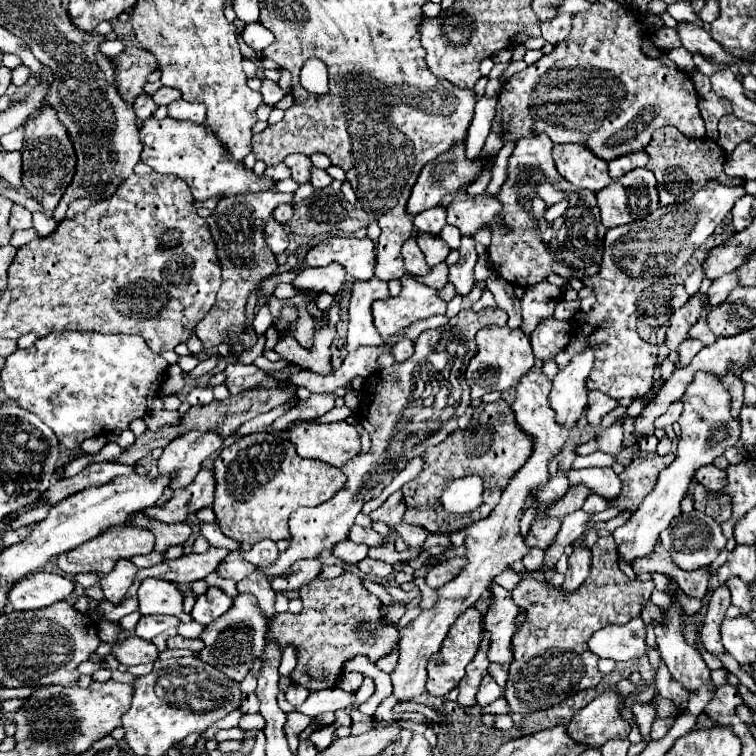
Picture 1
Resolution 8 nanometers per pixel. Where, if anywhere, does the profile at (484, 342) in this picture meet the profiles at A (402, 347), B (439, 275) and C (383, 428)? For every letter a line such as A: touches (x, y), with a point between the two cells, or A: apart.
A: apart
B: apart
C: touches (474, 354)

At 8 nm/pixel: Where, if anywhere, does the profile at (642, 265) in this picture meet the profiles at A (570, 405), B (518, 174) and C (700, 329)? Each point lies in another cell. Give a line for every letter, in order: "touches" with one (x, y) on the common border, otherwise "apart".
A: touches (591, 368)
B: touches (601, 258)
C: apart

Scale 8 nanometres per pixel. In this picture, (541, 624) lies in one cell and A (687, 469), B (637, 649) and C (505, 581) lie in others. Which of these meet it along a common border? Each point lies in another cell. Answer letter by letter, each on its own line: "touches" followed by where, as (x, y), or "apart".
A: touches (616, 546)
B: touches (604, 627)
C: touches (519, 583)

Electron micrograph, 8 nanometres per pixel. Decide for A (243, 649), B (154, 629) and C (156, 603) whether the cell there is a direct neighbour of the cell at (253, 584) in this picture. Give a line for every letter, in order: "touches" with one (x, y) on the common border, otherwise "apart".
A: touches (258, 605)
B: apart
C: apart

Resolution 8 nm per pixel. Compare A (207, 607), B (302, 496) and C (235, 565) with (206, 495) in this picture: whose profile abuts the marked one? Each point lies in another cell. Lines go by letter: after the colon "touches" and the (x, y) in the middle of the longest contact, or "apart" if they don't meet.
A: apart
B: touches (214, 487)
C: apart

